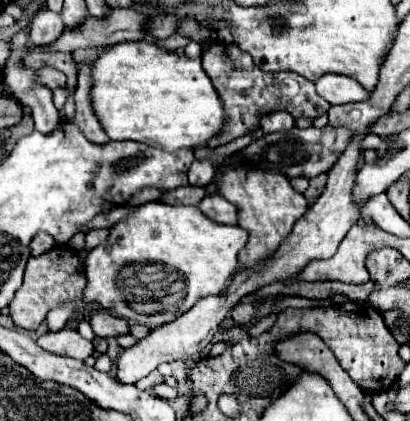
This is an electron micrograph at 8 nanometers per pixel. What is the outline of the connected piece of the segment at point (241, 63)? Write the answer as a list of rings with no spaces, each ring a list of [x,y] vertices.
[[[214,42],[208,50],[202,52],[202,68],[214,82],[218,96],[222,96],[222,106],[226,106],[226,116],[228,116],[226,130],[222,130],[222,134],[218,134],[214,142],[206,142],[206,146],[202,148],[216,148],[220,144],[232,142],[238,136],[244,136],[250,128],[258,126],[260,122],[258,110],[286,108],[294,118],[318,118],[326,114],[330,108],[330,104],[316,94],[314,84],[310,80],[294,72],[272,72],[272,74],[264,72],[236,44]]]

